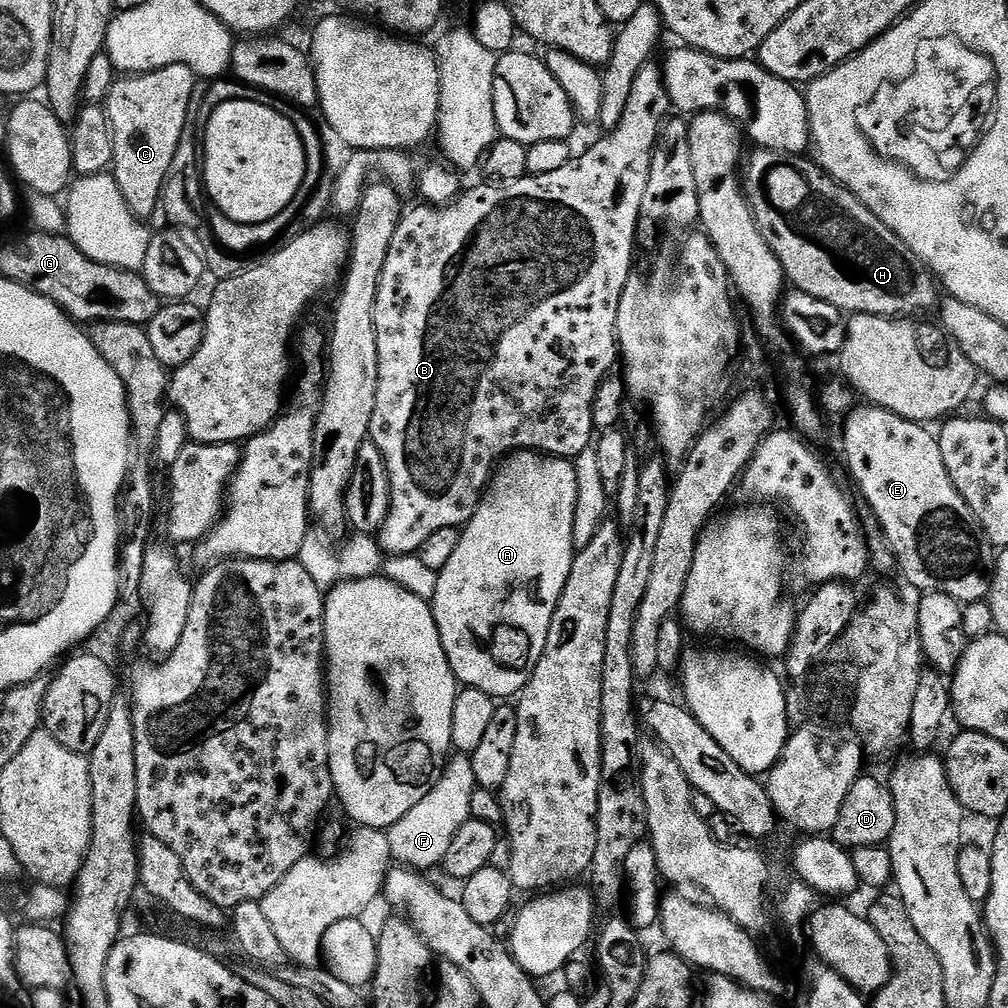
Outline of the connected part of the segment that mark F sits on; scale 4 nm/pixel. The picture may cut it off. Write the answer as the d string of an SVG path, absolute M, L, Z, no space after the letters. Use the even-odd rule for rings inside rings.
M453 755L445 764L438 782L434 782L430 794L426 794L426 798L422 798L422 802L418 802L418 806L410 809L403 818L398 818L394 826L387 828L393 861L413 870L439 869L444 863L447 847L454 842L454 834L472 819L470 798L474 798L477 787L471 755Z

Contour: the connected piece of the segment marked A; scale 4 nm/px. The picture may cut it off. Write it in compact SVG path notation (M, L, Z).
M535 450L511 453L495 469L488 487L484 490L484 495L480 497L480 505L477 506L475 514L464 525L460 533L458 547L454 549L450 562L446 562L444 569L435 577L436 593L430 596L430 603L438 626L438 634L442 638L442 646L446 650L446 658L452 667L452 673L456 675L456 679L461 685L482 690L493 698L515 697L534 674L534 666L538 666L538 662L542 658L542 650L546 646L546 634L550 634L550 622L554 618L558 598L562 598L562 590L566 586L570 563L570 551L568 552L568 548L570 549L570 504L569 501L568 504L564 501L564 464L566 464L566 460L563 456L549 456Z

